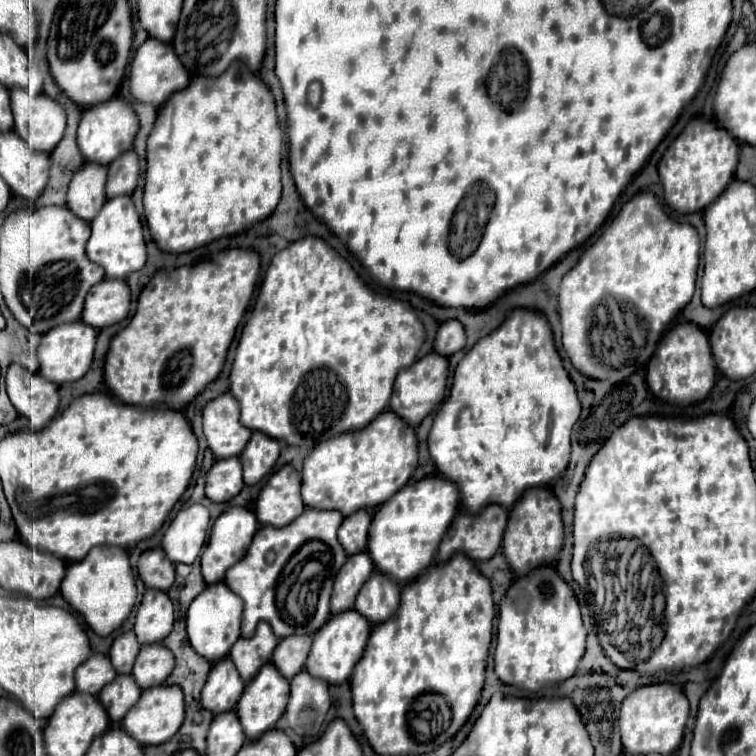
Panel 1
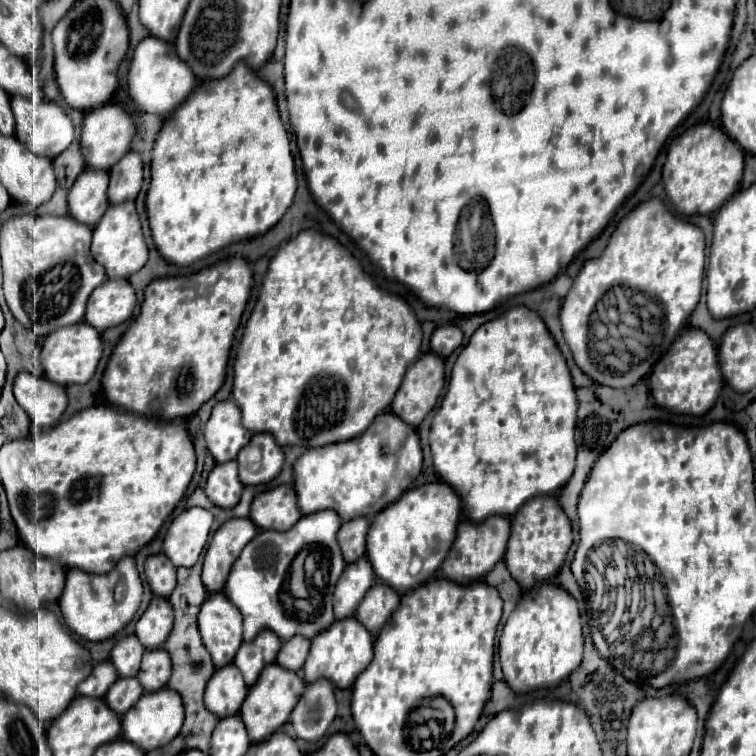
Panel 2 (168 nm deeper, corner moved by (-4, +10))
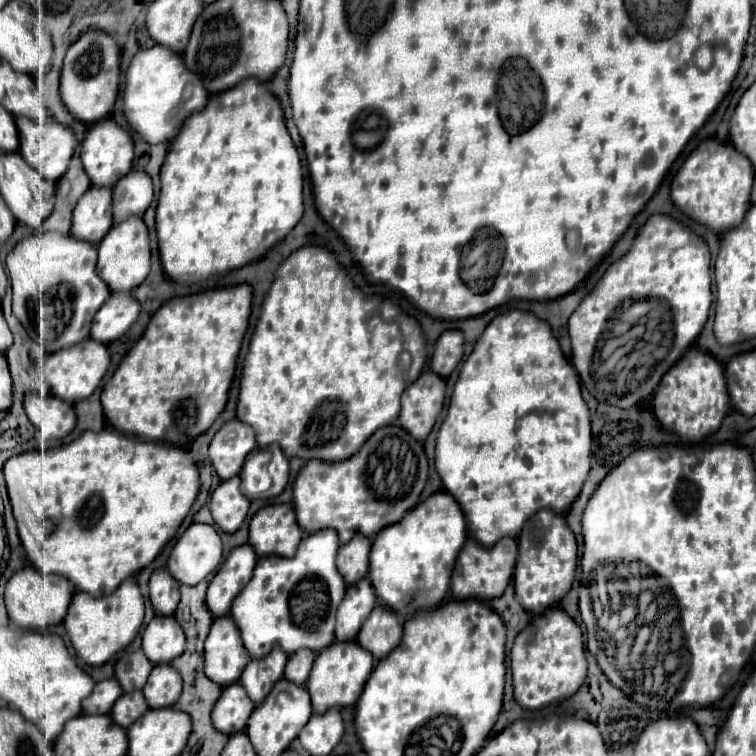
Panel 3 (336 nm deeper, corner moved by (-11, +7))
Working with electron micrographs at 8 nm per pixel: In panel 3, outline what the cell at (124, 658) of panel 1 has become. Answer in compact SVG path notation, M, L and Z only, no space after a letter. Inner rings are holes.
M143 651L123 653L115 665L115 679L123 687L123 691L141 691L151 673L151 661Z

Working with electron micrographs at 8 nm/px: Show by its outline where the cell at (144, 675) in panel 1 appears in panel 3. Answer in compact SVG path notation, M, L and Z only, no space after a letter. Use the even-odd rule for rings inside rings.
M155 665L143 689L149 707L171 707L181 695L181 675L171 665Z

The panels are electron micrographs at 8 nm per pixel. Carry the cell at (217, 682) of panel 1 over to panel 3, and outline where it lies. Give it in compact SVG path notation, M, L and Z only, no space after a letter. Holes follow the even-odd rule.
M233 683L231 687L223 689L223 695L211 713L211 719L217 731L223 731L223 735L235 735L235 731L243 731L247 727L247 719L253 709L255 705L251 699L247 699L243 687L239 683Z

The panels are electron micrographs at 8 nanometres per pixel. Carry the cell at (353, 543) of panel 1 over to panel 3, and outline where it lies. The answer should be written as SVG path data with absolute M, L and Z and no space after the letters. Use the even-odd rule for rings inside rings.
M355 535L351 543L341 545L337 551L337 569L347 585L357 583L367 577L367 555L371 551L371 541L363 535Z

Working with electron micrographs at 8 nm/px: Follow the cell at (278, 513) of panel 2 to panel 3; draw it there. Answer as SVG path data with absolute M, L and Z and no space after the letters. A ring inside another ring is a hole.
M267 505L257 511L249 525L249 545L255 547L257 557L291 557L303 537L291 505Z

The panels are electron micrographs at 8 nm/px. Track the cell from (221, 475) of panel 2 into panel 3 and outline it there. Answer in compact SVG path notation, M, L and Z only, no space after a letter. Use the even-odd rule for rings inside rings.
M239 477L223 481L211 495L209 511L223 533L235 533L249 511L249 499L241 493Z

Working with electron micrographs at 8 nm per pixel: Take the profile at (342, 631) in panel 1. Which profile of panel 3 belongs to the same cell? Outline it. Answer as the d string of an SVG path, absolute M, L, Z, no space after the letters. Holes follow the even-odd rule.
M355 641L349 643L333 643L327 649L317 653L315 665L311 669L311 675L305 683L309 695L311 695L311 703L313 703L313 711L323 715L325 711L329 711L331 707L353 707L373 671L373 657L369 651L365 651L363 647L359 647Z

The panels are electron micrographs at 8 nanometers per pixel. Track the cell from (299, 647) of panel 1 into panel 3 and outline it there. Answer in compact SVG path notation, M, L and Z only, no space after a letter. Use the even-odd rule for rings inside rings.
M297 651L295 655L291 655L287 659L287 667L285 667L285 679L291 683L299 683L305 685L307 675L311 673L311 663L315 661L315 653L313 651Z

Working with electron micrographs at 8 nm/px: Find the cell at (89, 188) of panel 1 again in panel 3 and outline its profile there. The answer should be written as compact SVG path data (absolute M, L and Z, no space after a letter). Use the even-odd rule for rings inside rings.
M91 187L79 201L73 211L71 235L87 243L99 243L103 235L113 227L111 217L111 189L109 187Z

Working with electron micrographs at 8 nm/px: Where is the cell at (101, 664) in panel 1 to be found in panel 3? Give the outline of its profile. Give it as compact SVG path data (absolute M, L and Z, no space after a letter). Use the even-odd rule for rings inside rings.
M105 679L95 685L93 693L83 701L83 713L85 715L107 715L113 707L113 703L123 695L123 689L115 679Z

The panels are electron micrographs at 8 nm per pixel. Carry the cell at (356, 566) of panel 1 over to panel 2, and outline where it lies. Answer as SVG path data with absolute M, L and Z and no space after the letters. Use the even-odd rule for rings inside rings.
M366 556L348 564L334 590L334 618L354 616L360 600L364 598L364 594L372 584L374 584L374 572Z

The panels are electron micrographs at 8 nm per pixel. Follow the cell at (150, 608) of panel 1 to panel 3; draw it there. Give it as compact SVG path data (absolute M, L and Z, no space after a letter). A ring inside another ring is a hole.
M157 615L143 633L143 653L153 665L167 665L183 655L185 633L173 617Z

